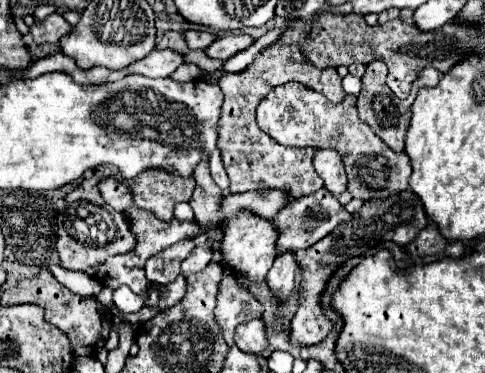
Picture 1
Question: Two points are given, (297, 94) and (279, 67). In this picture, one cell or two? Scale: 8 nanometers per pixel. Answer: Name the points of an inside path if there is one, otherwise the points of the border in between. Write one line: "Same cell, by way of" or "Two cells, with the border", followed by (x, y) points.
Two cells, with the border (258, 107), (258, 104), (273, 89), (283, 86), (288, 82), (299, 82), (306, 86), (306, 88), (311, 88), (323, 94), (328, 100), (336, 103)

